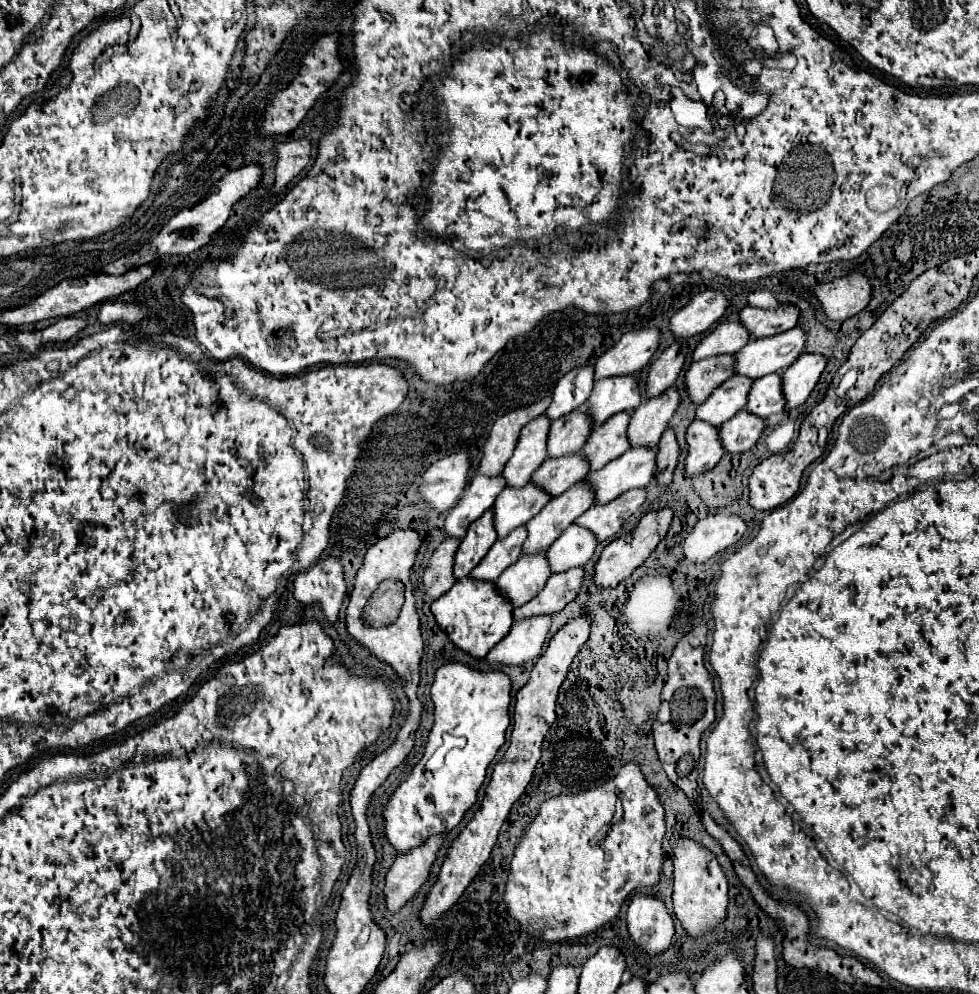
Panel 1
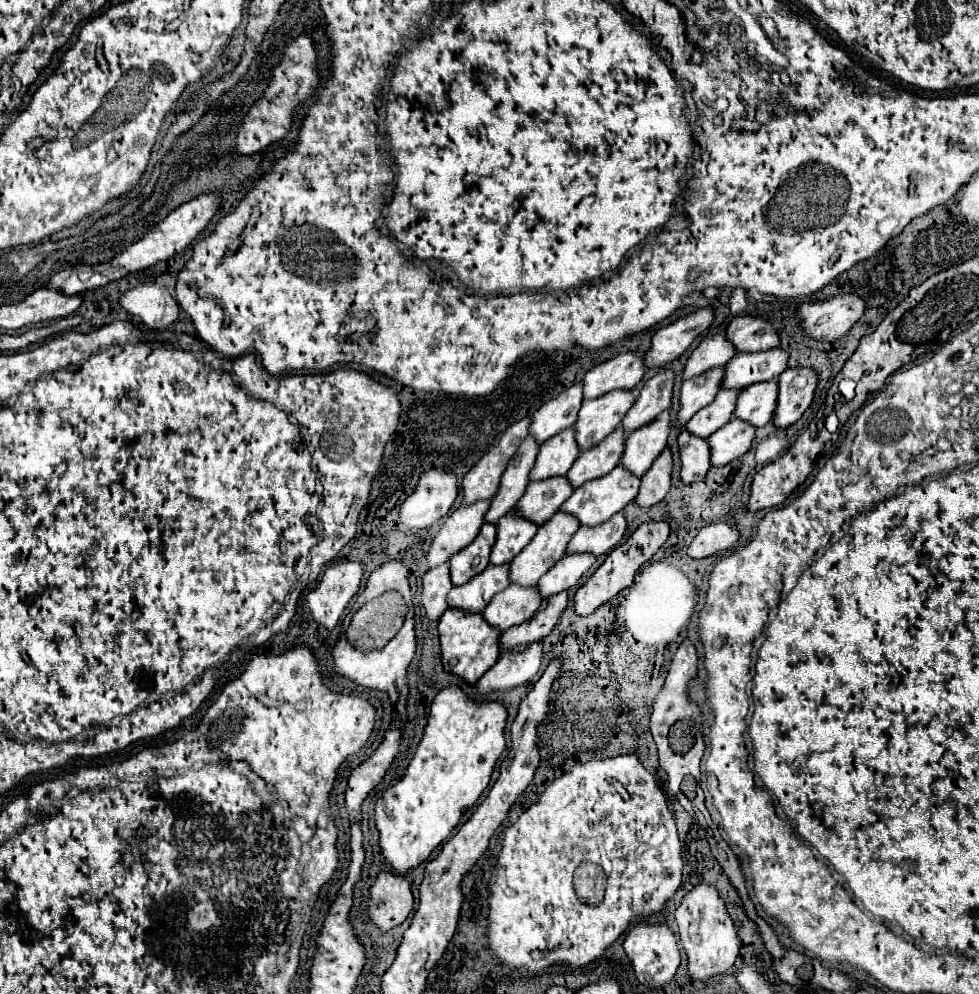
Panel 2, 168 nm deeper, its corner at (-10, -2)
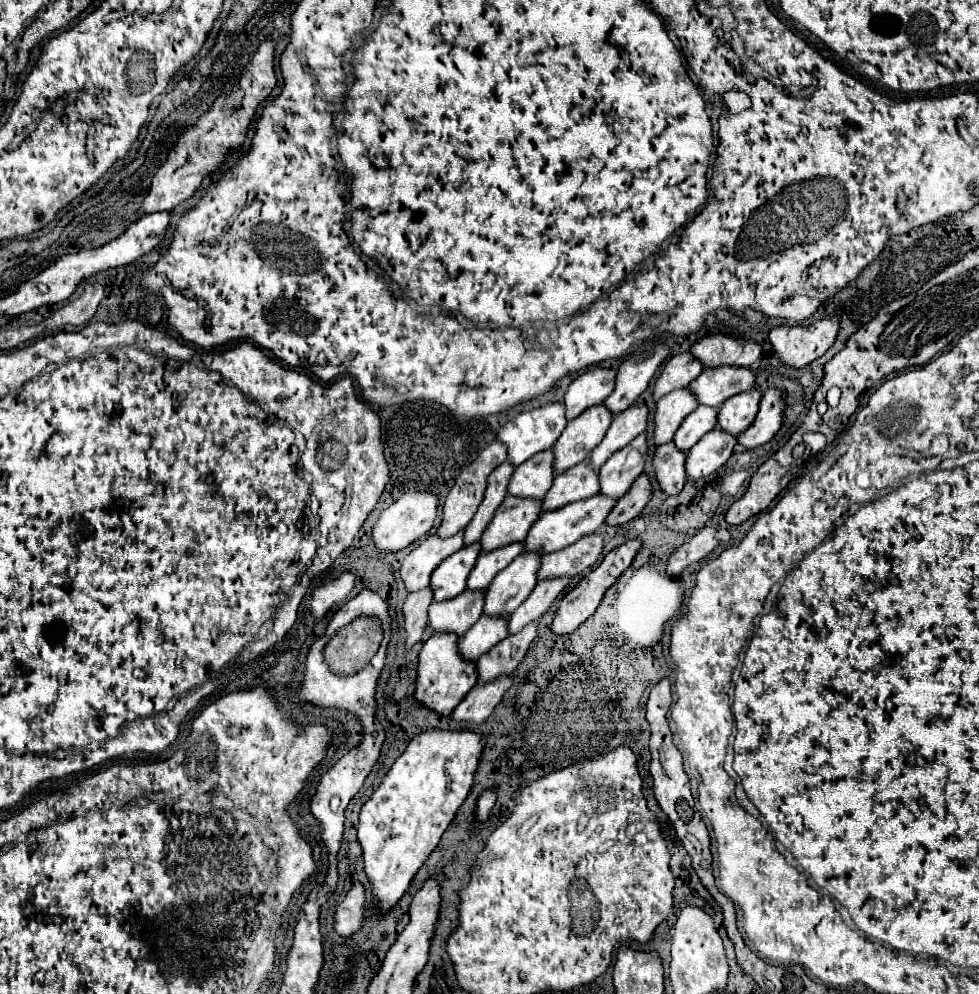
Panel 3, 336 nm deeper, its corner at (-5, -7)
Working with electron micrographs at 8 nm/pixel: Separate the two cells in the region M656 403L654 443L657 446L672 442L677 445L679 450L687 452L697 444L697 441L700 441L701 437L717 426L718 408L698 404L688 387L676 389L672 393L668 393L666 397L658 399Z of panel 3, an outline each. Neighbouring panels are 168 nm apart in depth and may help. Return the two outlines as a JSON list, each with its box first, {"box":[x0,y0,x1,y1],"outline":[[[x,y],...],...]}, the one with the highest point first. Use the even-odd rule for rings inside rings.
[{"box":[654,387,699,446],"outline":[[[688,387],[676,389],[666,397],[658,399],[656,403],[654,443],[657,446],[672,442],[684,417],[688,417],[699,407],[698,401]]]},{"box":[672,404,718,452],"outline":[[[699,404],[693,413],[684,417],[683,423],[673,436],[672,443],[676,444],[679,450],[687,452],[701,437],[715,429],[718,413],[718,408]]]}]

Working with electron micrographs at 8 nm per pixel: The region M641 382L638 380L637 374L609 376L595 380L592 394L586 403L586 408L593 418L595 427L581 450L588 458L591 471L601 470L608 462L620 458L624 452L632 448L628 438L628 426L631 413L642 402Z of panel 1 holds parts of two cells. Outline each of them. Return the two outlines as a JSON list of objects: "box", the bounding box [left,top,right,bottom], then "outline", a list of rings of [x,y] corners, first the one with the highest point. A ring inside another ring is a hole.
[{"box":[586,374,641,425],"outline":[[[637,374],[609,376],[595,380],[586,408],[595,425],[607,422],[614,414],[631,411],[641,404],[641,380]]]},{"box":[581,411,632,471],"outline":[[[623,411],[614,414],[607,422],[595,425],[581,450],[588,458],[591,471],[601,470],[632,448],[628,438],[631,413]]]}]

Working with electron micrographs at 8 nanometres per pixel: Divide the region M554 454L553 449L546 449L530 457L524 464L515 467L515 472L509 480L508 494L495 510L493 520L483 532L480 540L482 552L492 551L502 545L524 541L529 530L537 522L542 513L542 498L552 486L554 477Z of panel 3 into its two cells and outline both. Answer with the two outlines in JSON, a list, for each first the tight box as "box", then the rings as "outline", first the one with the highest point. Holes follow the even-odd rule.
[{"box":[508,449,555,500],"outline":[[[546,449],[515,467],[509,480],[508,494],[542,500],[552,486],[555,475],[553,449]]]},{"box":[481,494,542,552],"outline":[[[507,494],[481,536],[482,552],[492,551],[514,541],[524,541],[541,513],[542,500]]]}]

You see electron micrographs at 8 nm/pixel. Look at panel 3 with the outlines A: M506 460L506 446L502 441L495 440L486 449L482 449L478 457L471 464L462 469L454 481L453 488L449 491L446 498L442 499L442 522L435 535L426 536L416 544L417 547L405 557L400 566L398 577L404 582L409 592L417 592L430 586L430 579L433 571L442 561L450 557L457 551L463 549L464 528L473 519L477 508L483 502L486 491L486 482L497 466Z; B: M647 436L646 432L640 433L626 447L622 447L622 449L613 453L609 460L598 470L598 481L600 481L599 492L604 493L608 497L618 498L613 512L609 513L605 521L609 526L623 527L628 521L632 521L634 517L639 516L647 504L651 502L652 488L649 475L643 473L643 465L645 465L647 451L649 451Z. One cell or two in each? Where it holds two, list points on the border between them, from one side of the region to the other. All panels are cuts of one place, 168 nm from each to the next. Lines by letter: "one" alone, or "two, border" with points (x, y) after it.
A: two, border (463, 529), (461, 528), (450, 536), (435, 534)
B: two, border (643, 473), (630, 486), (618, 498)

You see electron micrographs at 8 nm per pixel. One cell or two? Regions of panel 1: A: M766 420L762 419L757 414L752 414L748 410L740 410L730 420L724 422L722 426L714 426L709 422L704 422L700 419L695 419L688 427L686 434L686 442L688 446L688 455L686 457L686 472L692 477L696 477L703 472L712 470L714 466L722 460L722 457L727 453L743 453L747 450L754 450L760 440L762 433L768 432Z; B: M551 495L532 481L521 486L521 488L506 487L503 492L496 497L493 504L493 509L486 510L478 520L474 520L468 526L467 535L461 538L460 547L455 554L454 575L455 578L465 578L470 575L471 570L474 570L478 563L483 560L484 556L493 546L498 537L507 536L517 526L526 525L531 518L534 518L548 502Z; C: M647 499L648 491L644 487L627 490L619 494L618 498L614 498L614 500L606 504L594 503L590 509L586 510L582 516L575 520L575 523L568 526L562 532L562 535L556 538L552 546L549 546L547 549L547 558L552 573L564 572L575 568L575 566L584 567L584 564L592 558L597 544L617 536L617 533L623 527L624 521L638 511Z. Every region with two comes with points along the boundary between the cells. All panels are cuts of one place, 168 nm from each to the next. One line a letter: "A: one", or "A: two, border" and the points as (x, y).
A: two, border (719, 426), (720, 439), (726, 453)
B: two, border (493, 509), (492, 524), (498, 536)
C: two, border (575, 524), (586, 527), (599, 542)

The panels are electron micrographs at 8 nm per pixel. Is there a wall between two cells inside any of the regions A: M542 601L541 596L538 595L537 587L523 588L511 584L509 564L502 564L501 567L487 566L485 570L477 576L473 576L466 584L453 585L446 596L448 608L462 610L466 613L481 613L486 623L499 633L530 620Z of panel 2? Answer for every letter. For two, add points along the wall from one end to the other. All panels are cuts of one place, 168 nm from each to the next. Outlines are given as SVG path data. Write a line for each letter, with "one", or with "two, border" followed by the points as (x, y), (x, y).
A: two, border (510, 582), (487, 603), (481, 612)

